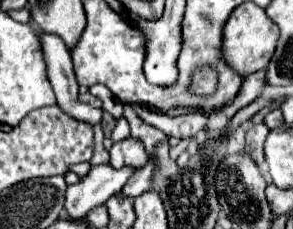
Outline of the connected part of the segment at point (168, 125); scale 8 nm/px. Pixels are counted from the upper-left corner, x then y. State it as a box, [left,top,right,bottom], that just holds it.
[133,104,207,138]

